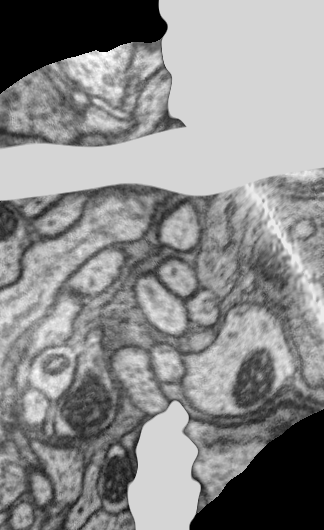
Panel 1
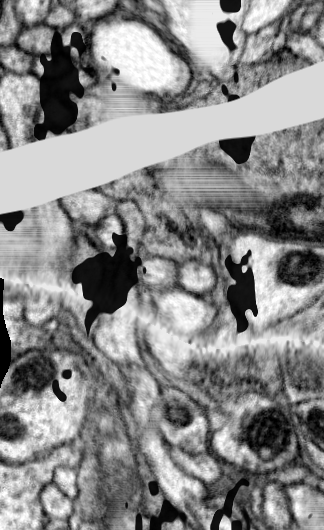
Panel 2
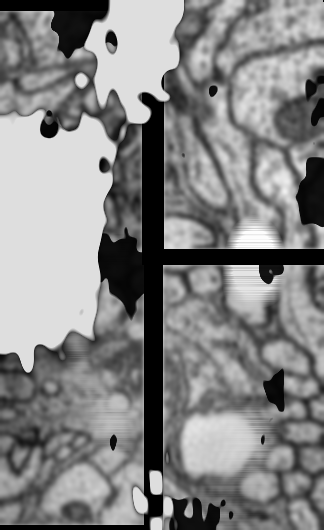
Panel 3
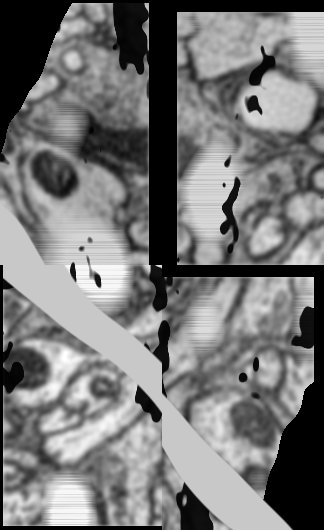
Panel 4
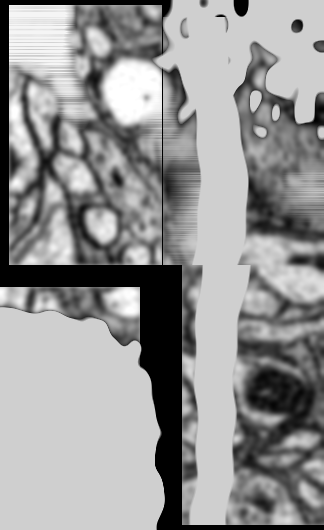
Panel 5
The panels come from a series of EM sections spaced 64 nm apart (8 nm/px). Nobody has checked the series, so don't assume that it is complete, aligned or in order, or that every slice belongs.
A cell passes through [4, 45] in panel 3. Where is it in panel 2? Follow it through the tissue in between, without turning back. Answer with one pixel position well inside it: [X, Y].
[276, 507]

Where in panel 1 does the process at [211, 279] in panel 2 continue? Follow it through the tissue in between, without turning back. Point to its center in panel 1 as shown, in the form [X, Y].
[202, 309]

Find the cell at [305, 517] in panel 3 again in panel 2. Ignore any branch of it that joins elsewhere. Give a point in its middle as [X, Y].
[32, 2]

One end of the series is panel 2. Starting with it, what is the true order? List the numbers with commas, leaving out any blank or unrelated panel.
2, 4, 5, 1, 3

